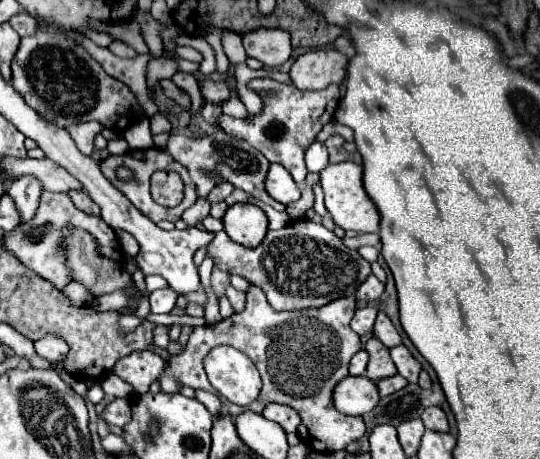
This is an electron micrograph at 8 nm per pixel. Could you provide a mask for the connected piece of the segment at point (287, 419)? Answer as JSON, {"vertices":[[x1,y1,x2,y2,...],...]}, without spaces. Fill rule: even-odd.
{"vertices":[[277,403,267,405,261,415,263,415,265,419,269,419,269,421,279,423,279,425,285,429,285,433,297,431,297,425,301,423,301,421,299,421,299,415,295,413,295,409,285,407,285,405,277,405]]}

